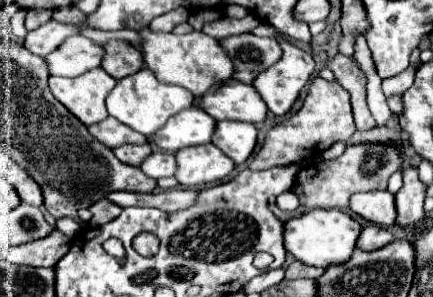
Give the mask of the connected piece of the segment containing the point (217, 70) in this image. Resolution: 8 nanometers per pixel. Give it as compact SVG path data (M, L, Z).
M149 28L139 32L143 36L143 54L147 68L151 68L159 82L177 84L193 92L195 98L201 98L211 86L229 80L235 72L233 62L217 38L207 36L205 32L191 34L155 34Z

